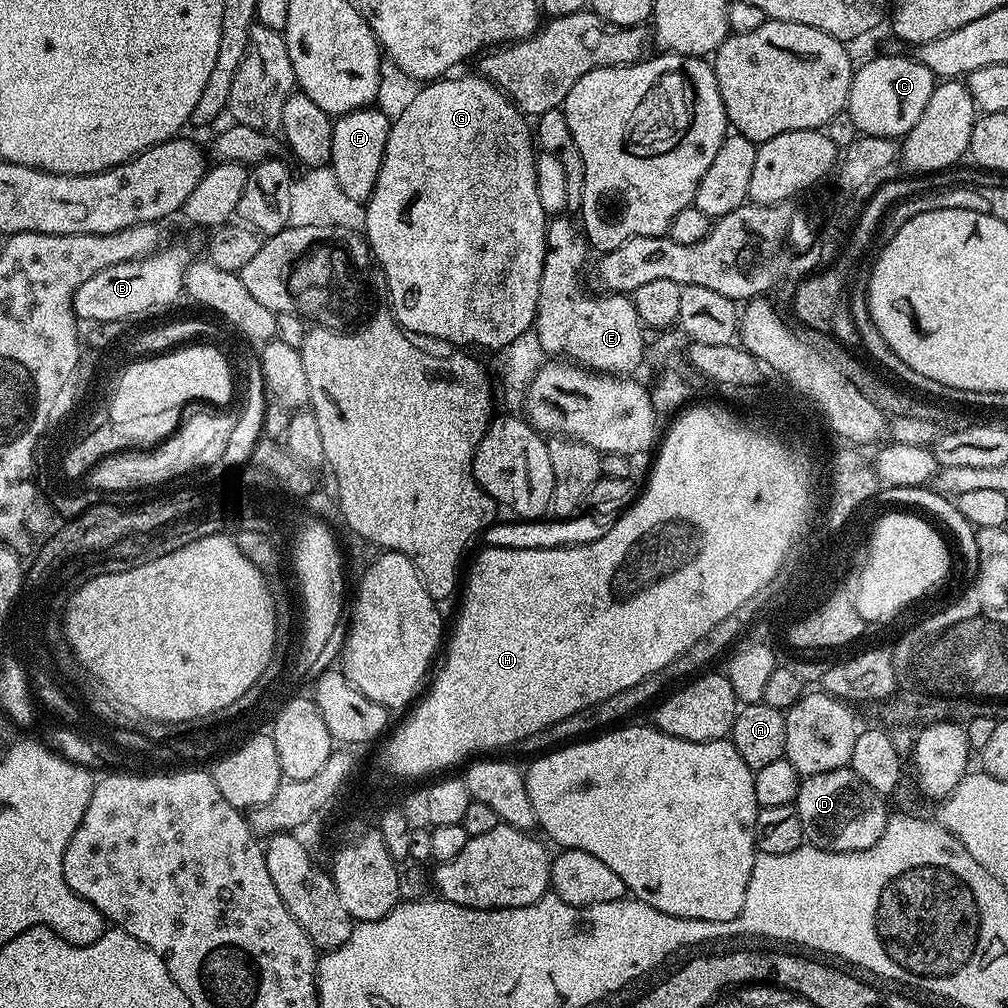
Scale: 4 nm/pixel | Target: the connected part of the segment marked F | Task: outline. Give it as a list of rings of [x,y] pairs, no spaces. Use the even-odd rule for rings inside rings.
[[[369,106],[347,112],[345,116],[335,117],[332,126],[331,170],[347,196],[360,204],[372,197],[372,191],[378,182],[378,170],[382,170],[386,154],[386,138],[392,129],[390,116],[378,109],[379,107]]]

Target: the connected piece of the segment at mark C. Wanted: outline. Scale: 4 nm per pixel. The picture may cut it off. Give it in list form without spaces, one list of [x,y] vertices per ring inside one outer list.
[[[876,56],[853,71],[846,116],[852,119],[857,133],[903,138],[922,118],[938,80],[920,60],[908,56]]]

